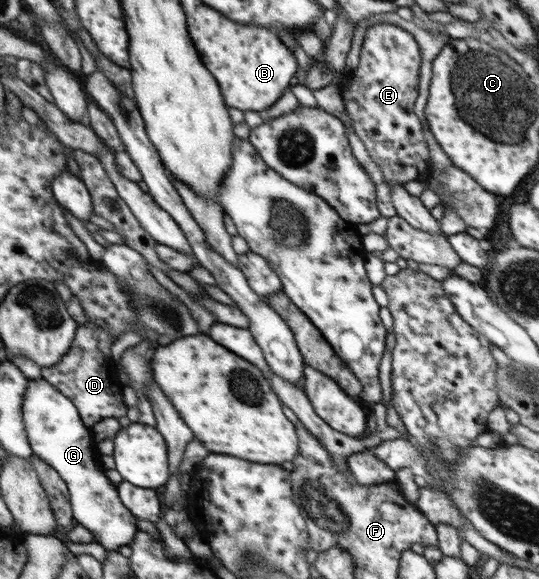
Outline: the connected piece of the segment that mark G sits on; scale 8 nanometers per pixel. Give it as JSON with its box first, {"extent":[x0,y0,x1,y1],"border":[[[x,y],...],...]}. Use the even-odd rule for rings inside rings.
{"extent":[21,377,139,552],"border":[[[41,377],[31,379],[28,383],[21,411],[32,453],[56,469],[66,481],[75,521],[89,529],[95,537],[93,541],[100,543],[109,551],[113,549],[113,552],[118,552],[121,545],[129,546],[139,530],[136,516],[123,505],[117,493],[117,486],[107,478],[105,468],[101,465],[101,455],[96,447],[97,441],[93,439],[90,429],[83,424],[73,402]]]}

